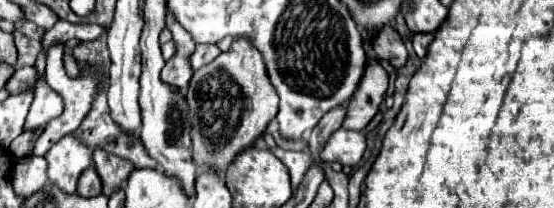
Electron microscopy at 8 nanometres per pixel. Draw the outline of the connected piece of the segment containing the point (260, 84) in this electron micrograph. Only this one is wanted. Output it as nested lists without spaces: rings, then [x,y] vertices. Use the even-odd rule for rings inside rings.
[[[235,39],[229,51],[195,71],[189,83],[187,105],[193,123],[195,163],[219,169],[223,175],[227,169],[225,165],[229,165],[241,149],[253,145],[265,131],[269,121],[277,115],[277,103],[279,97],[269,81],[261,53],[253,49],[249,39]]]

